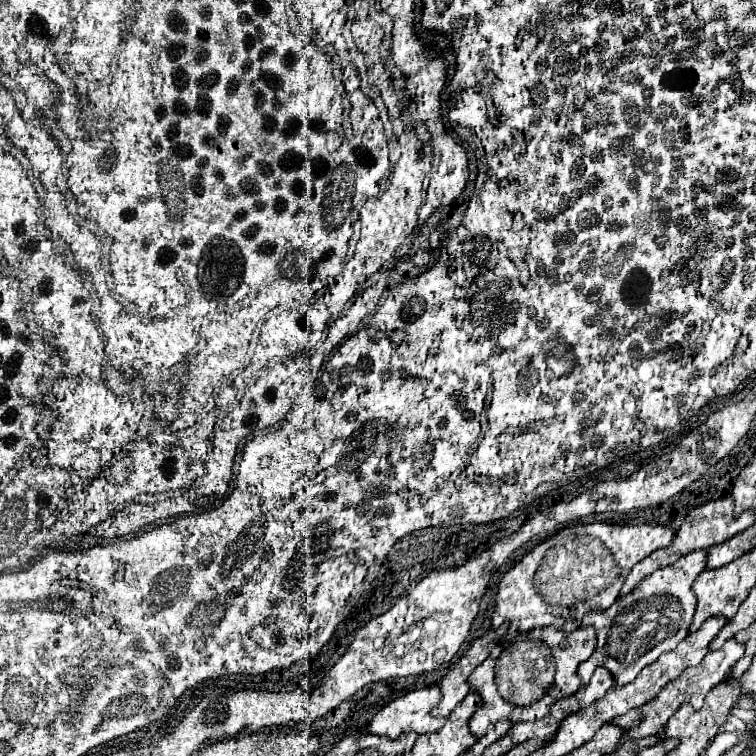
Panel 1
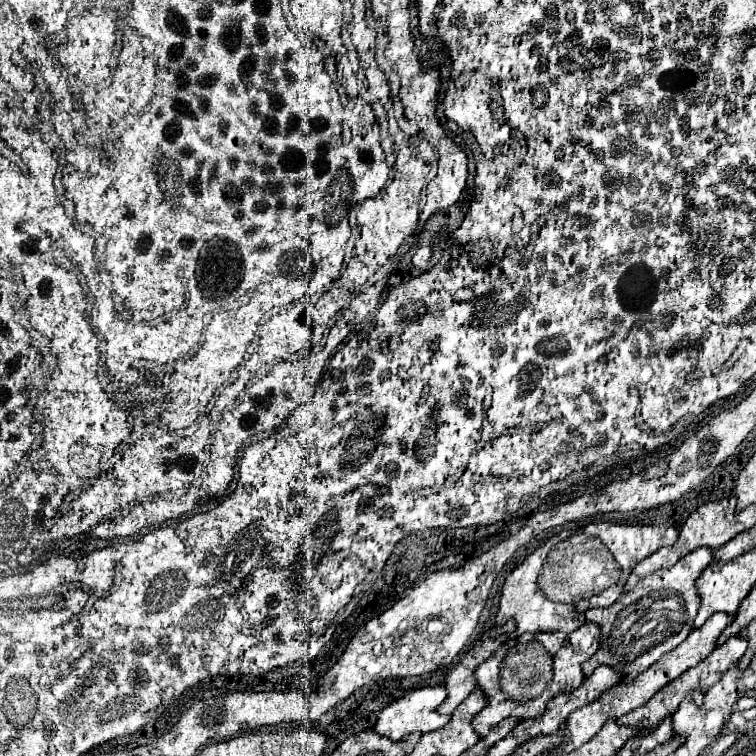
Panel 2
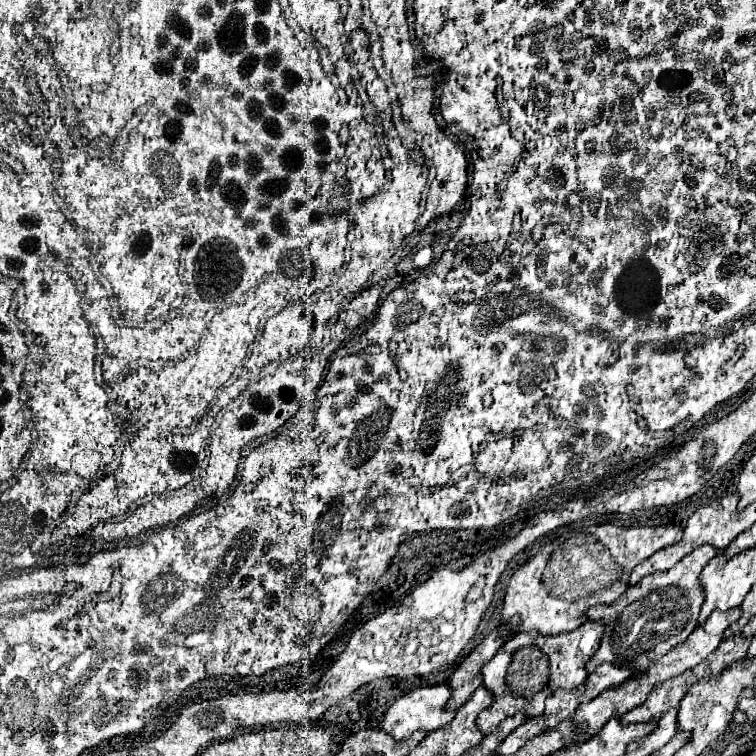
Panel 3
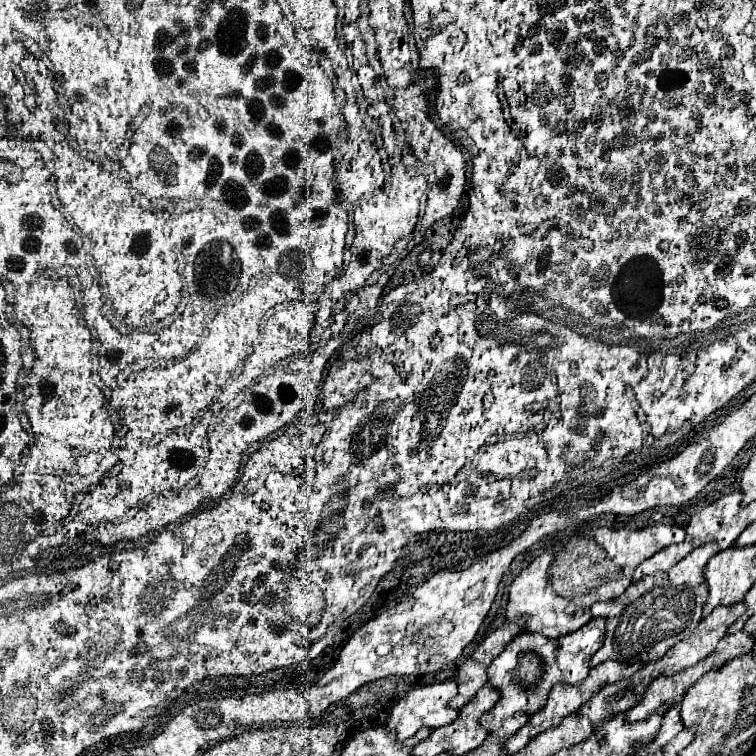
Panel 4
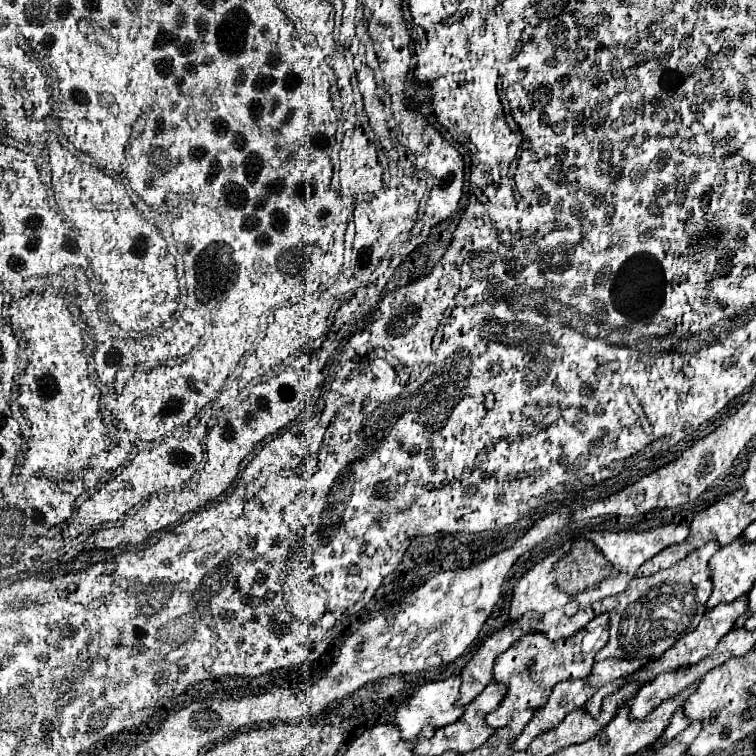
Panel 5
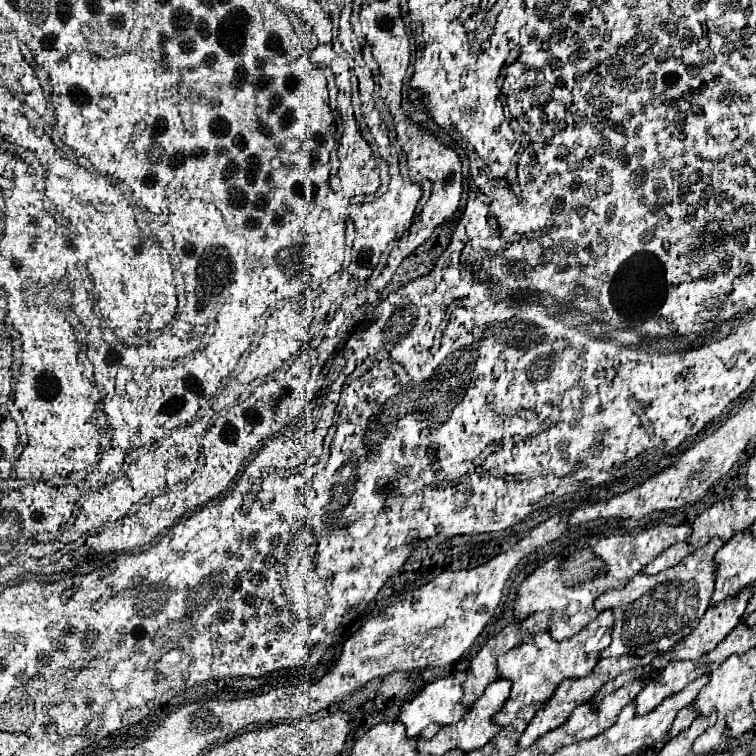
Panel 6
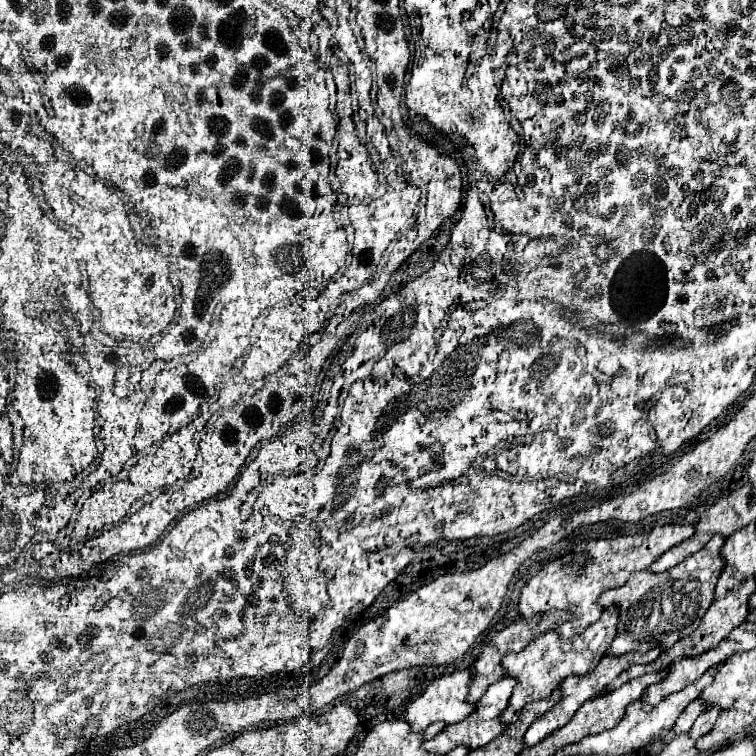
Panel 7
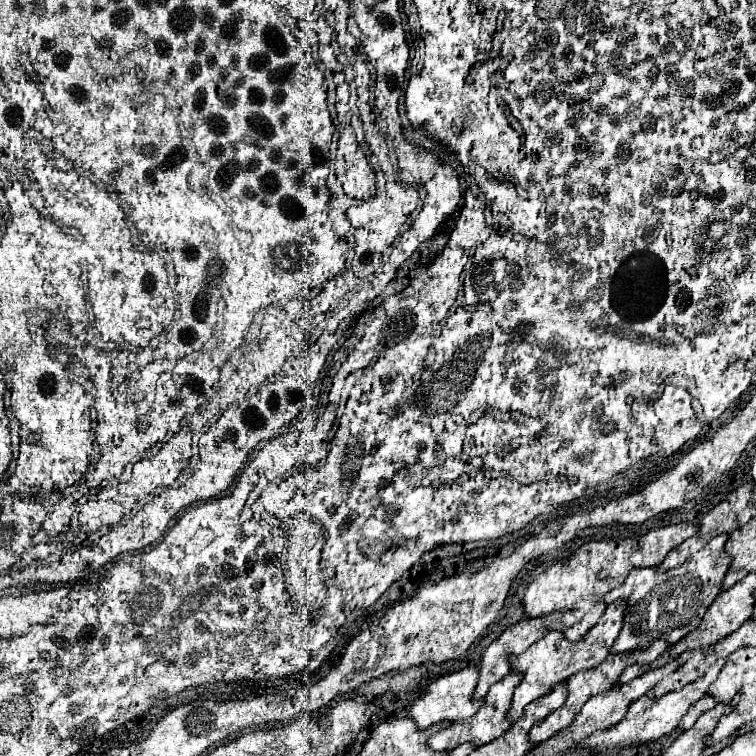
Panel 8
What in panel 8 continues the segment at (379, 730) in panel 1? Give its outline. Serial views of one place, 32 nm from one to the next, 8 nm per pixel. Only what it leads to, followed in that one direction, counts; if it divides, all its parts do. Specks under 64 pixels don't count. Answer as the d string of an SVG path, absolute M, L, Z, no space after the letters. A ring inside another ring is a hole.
M470 666L470 668L462 668L458 672L450 672L450 674L444 674L444 676L436 678L426 688L426 692L418 700L414 700L408 716L412 720L416 720L418 728L428 728L432 724L438 724L438 722L444 722L444 720L458 722L458 720L466 720L466 718L474 716L478 712L478 708L484 704L484 698L482 700L472 700L472 692L476 688L478 674L480 674L480 670L476 666L474 668Z

